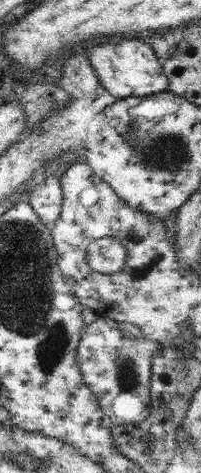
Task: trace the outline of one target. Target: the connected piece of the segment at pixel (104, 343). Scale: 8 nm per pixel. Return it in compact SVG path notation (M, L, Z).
M99 315L93 323L85 325L83 337L79 339L79 347L75 359L79 362L79 369L84 382L93 394L97 396L102 411L111 418L113 423L139 423L149 418L151 414L151 394L149 387L152 374L152 359L158 348L158 341L151 341L144 337L127 337L119 329L120 324L108 315Z

